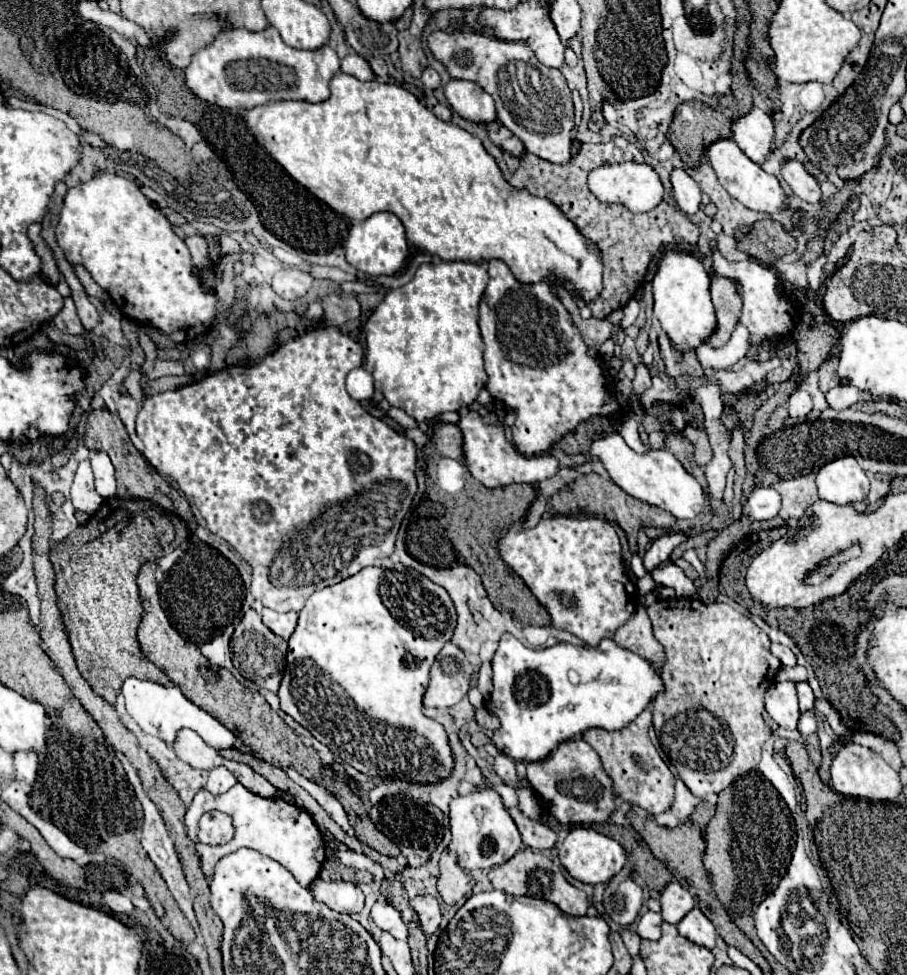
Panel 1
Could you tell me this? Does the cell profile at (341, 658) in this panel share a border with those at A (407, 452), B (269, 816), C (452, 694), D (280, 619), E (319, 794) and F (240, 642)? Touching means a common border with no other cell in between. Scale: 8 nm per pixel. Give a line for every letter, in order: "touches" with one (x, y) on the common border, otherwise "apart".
A: touches (337, 582)
B: apart
C: touches (430, 669)
D: touches (295, 627)
E: apart
F: touches (284, 667)

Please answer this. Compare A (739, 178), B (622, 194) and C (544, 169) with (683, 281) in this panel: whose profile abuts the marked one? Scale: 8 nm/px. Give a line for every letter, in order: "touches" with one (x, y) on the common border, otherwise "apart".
A: apart
B: apart
C: touches (670, 246)

